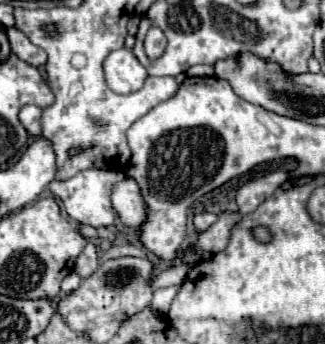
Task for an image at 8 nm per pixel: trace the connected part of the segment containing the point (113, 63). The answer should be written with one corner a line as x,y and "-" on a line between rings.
120,48
120,50
112,50
112,54
108,54
108,58
104,60
104,76
106,76
106,84
114,92
128,94
142,88
148,74
144,66
136,60
132,50

